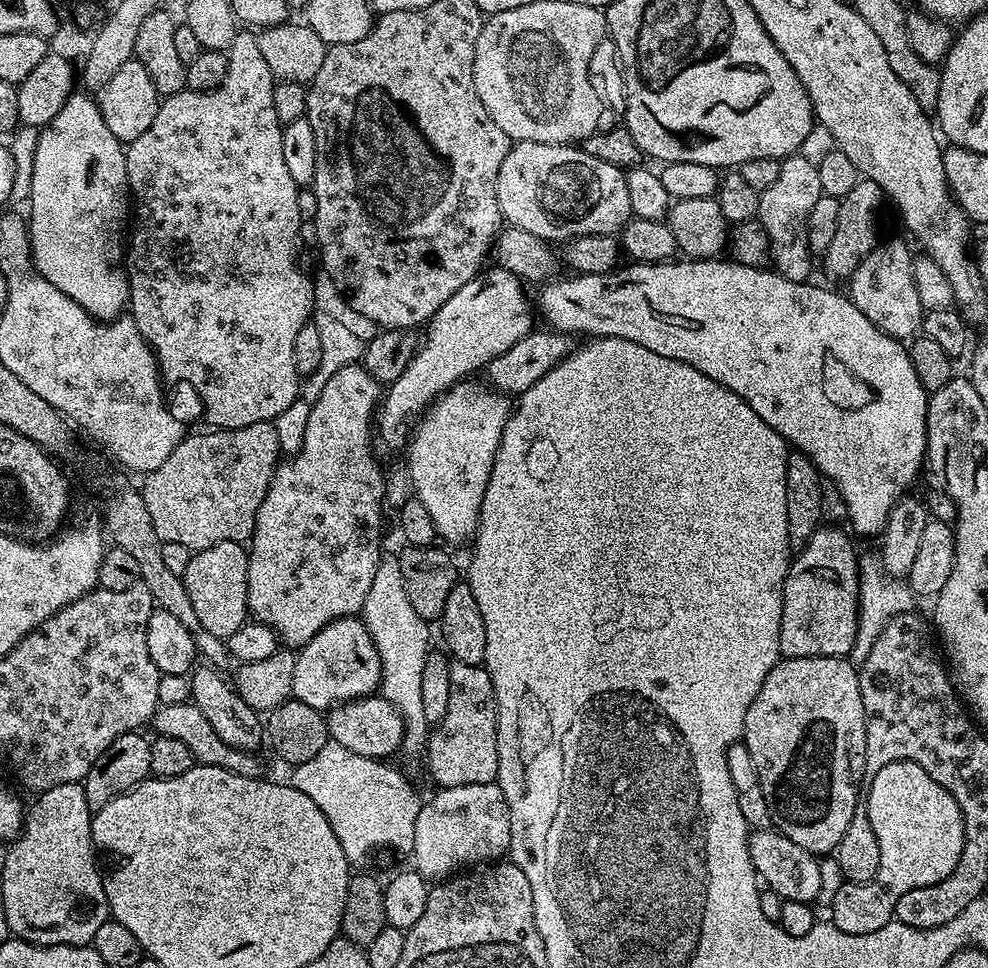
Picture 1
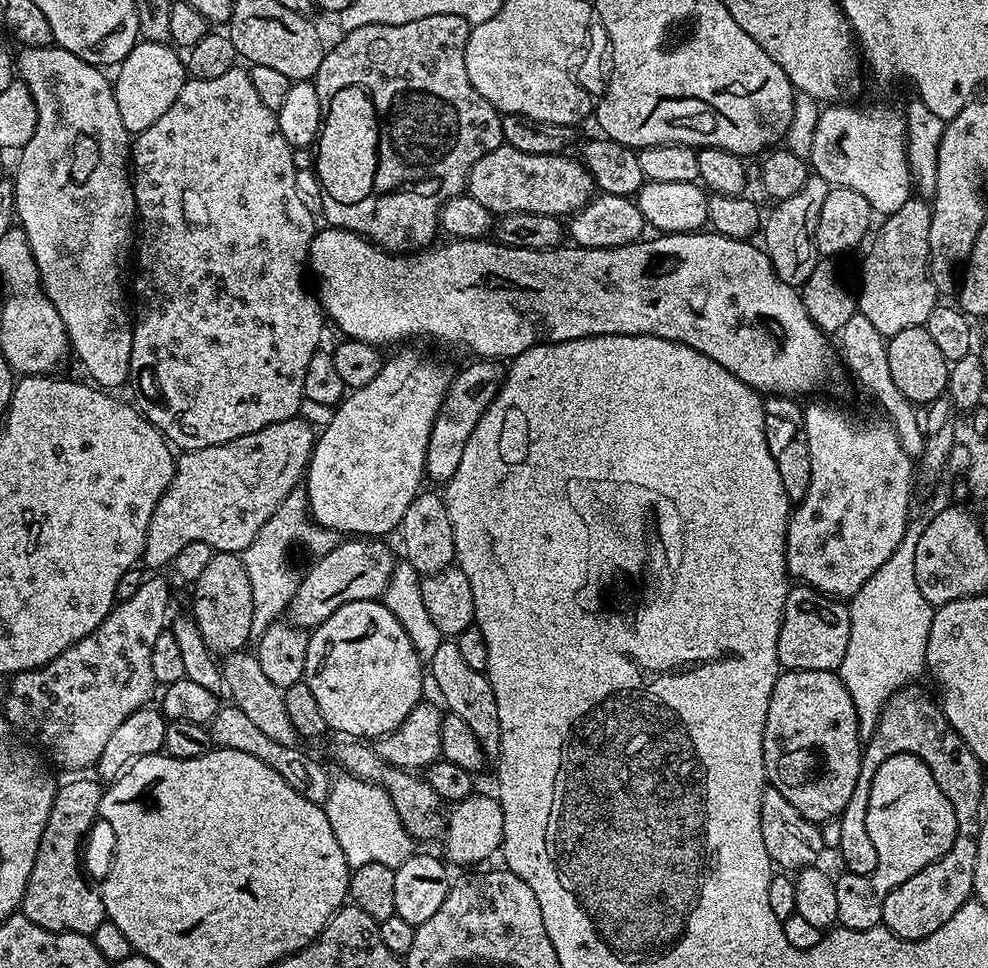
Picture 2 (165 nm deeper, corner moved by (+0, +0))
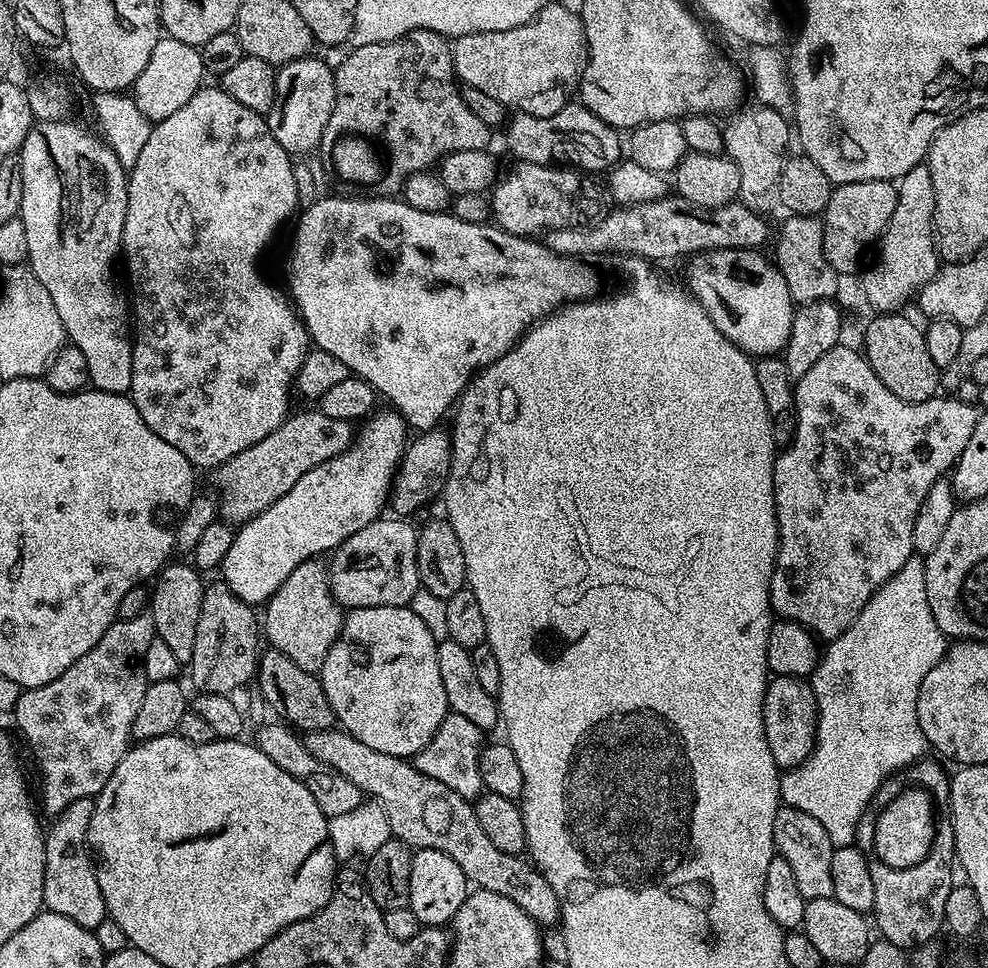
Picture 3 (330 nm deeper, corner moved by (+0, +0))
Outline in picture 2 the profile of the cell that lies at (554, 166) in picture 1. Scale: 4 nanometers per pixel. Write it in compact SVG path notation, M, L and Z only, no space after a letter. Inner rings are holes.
M503 143L474 164L468 175L467 195L482 202L493 214L529 212L571 217L573 212L588 205L597 186L583 163L570 157L568 154L522 154L522 150L514 150Z

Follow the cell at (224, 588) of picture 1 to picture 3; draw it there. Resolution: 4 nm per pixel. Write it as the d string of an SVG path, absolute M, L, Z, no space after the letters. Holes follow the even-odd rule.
M209 583L202 594L202 611L198 613L198 630L194 634L194 654L186 665L192 671L197 693L223 696L253 683L262 651L262 628L253 605L242 602L224 583Z

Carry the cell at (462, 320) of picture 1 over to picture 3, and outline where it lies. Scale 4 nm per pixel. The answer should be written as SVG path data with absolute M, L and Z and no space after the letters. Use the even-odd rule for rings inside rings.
M376 410L371 413L359 425L358 431L353 435L352 445L341 454L314 466L274 506L270 506L262 514L258 514L252 520L239 525L235 529L235 536L230 550L227 551L222 565L222 583L230 589L242 602L253 606L263 606L268 603L278 586L298 570L302 562L319 557L320 552L331 553L340 547L342 541L350 538L362 526L370 526L370 522L381 519L380 512L390 500L392 490L392 477L396 475L396 467L400 465L400 459L404 456L404 449L410 440L410 432L406 427L403 416L395 410L380 412Z

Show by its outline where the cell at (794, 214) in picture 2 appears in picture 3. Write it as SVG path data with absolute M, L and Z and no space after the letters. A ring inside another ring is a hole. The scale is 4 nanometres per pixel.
M820 216L787 217L789 220L780 228L780 237L776 240L776 269L786 278L786 286L790 290L793 301L797 305L833 299L840 288L841 277L826 262L824 257L824 222Z

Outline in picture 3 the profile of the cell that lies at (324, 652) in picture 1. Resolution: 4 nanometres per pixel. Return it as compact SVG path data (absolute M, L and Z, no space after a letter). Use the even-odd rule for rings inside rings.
M374 606L373 608L351 609L345 615L340 637L336 639L334 646L330 646L330 654L326 654L326 662L322 662L318 673L322 682L322 690L326 690L326 698L330 698L330 706L336 716L336 724L343 731L358 738L358 742L362 742L365 746L370 746L370 750L379 750L381 754L394 754L405 758L415 758L424 749L426 742L430 742L430 738L434 738L438 726L442 726L442 722L448 717L450 711L446 690L442 687L442 673L438 670L438 650L436 649L438 636L435 636L428 629L427 622L414 609L415 607L412 606L406 608L402 606Z

